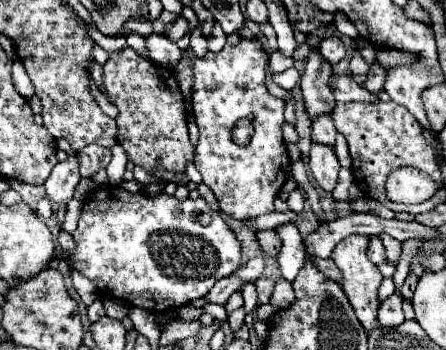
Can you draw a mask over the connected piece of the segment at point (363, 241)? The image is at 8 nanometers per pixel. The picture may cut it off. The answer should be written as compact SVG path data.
M349 235L333 249L331 259L343 273L343 291L349 297L351 305L355 307L357 319L363 323L365 331L371 331L377 327L377 307L379 307L377 289L379 289L383 277L381 277L379 269L367 259L367 247L369 247L369 235Z

